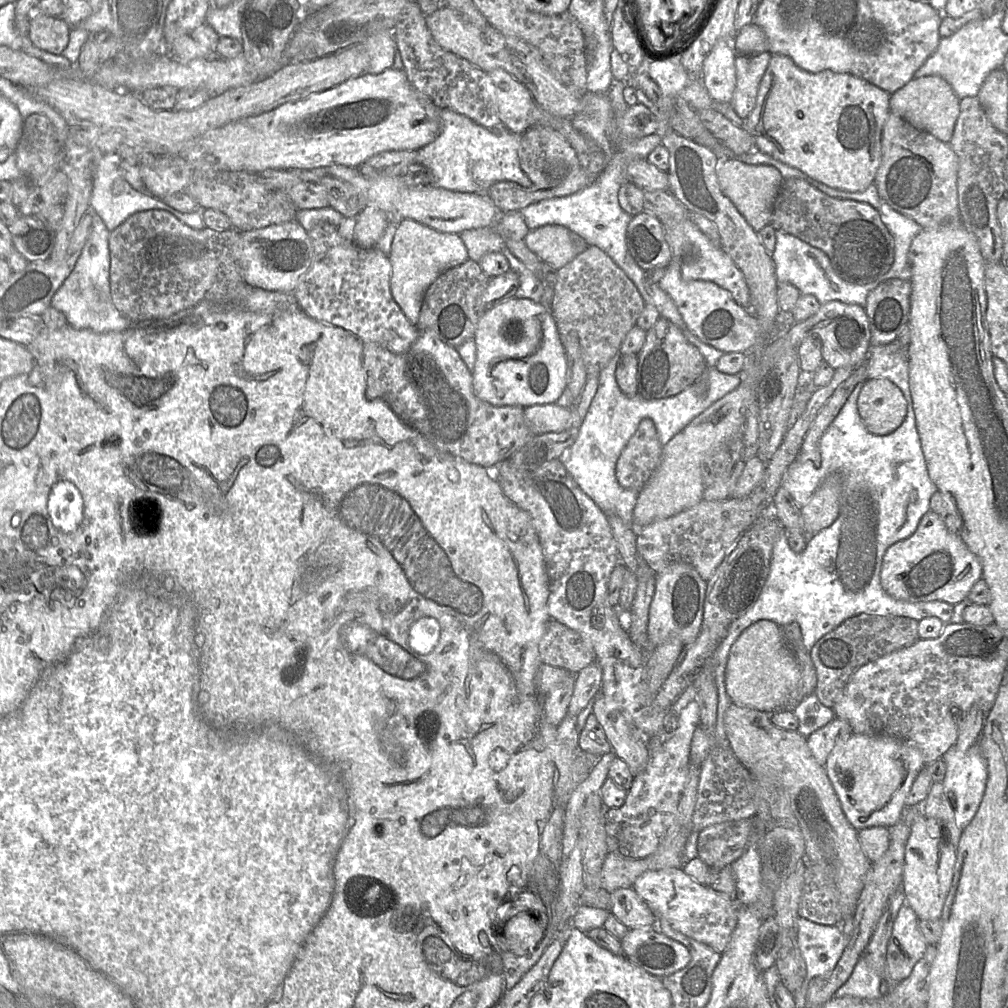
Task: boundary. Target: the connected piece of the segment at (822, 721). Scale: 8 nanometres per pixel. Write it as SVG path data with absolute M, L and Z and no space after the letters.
M814 693L805 697L793 714L799 721L797 732L804 737L809 737L836 718L833 709L823 705Z

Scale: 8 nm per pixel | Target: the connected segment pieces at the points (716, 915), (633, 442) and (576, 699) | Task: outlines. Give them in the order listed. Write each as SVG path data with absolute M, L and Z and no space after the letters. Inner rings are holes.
M665 868L646 871L632 885L634 891L649 906L659 919L665 919L670 926L694 940L706 944L714 951L722 954L737 925L737 906L709 886L703 885L687 875L682 868Z
M644 418L616 462L620 486L640 492L657 468L662 450L654 422Z
M593 663L575 675L575 686L568 708L568 715L577 716L600 694L602 669Z

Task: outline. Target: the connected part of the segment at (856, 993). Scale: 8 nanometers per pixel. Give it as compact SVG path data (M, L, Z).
M862 955L847 981L835 992L833 997L877 999L882 996L879 990L882 980L882 977L870 969Z

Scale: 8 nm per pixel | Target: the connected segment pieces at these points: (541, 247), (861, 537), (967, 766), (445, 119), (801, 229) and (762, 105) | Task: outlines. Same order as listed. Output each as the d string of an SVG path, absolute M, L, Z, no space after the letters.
M544 225L530 230L524 241L543 262L556 270L571 262L588 247L581 236L561 225Z
M895 340L888 345L870 348L866 359L869 366L866 380L886 378L900 389L907 404L907 411L902 424L895 431L885 436L871 434L865 428L857 409L857 399L863 385L863 383L859 383L821 436L816 449L807 453L798 453L784 473L781 485L789 492L799 508L803 508L810 501L813 494L827 478L831 476L838 477L840 480L839 515L830 526L810 536L805 550L801 553L795 553L791 550L785 530L776 540L769 575L757 601L744 615L732 622L728 628L727 636L714 652L714 679L718 691L716 726L714 735L701 725L696 729L691 743L691 764L694 766L701 768L706 757L715 746L715 739L717 745L729 744L725 732L724 717L732 701L726 690L726 668L731 646L742 632L752 624L761 620L772 621L780 627L790 623L797 623L800 627L803 643L810 651L813 645L825 634L838 627L846 619L862 613L902 616L917 621L934 616L945 624L951 620L954 608L952 604L939 600L908 602L895 599L882 588L880 582L882 560L886 550L894 543L906 539L914 533L922 516L930 510L930 498L937 491L937 487L931 481L927 471L916 427L909 386L908 360L901 351L898 351L898 343L899 341Z
M978 742L966 751L951 747L941 758L946 764L942 783L952 802L957 825L964 829L974 818L982 801L988 778L987 763Z
M442 109L439 116L440 131L436 139L416 150L417 163L428 169L431 185L458 193L486 193L491 185L500 181L514 182L523 187L531 185L519 163L520 135L512 132L492 132L469 117L449 109Z
M783 179L775 197L769 224L823 251L835 273L849 283L867 283L888 271L894 242L879 213L867 203L830 197L804 180Z
M772 54L768 67L759 83L756 104L752 112L744 120L743 128L754 140L756 150L768 154L774 159L796 168L808 177L834 189L846 192L860 192L873 183L881 160L881 134L884 123L890 113L890 94L864 79L846 73L823 70L818 73L807 72L798 67L791 58L782 54Z

